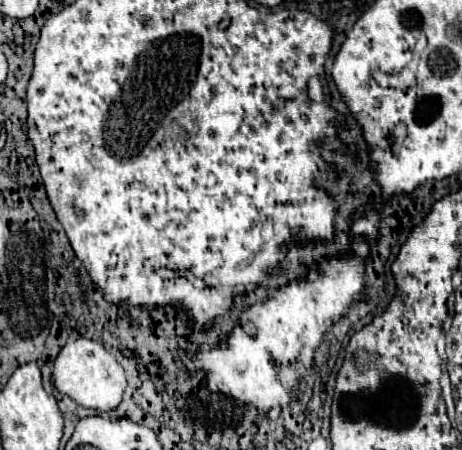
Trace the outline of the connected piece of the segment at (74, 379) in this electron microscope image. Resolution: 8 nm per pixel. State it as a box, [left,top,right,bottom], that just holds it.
[52,339,126,413]

